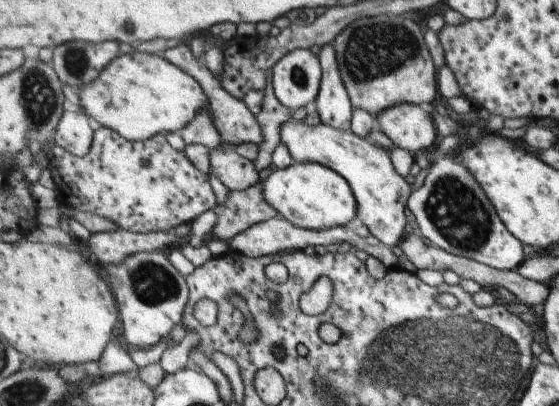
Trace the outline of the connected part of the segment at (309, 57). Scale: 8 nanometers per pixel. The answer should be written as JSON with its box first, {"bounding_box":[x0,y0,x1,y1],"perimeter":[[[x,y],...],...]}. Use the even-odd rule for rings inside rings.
{"bounding_box":[273,49,322,110],"perimeter":[[[295,49],[273,67],[276,97],[291,110],[314,103],[322,80],[320,58],[310,49]]]}

